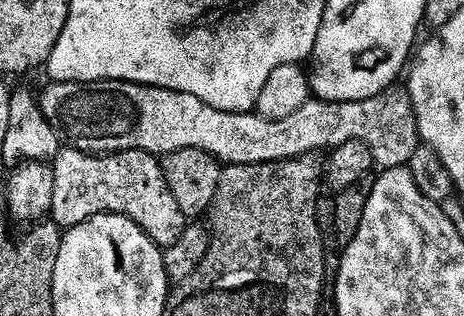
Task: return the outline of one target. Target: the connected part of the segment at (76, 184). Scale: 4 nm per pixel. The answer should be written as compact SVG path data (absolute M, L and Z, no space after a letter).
M67 146L58 153L59 161L53 164L56 176L55 193L51 212L54 223L60 229L76 228L95 216L105 216L108 208L97 206L117 206L111 208L113 216L121 216L123 206L123 152L114 154L88 154L78 152L76 148Z

